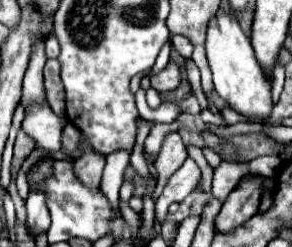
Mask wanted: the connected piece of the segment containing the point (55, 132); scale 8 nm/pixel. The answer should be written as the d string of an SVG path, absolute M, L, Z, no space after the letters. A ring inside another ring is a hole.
M35 37L33 45L31 45L31 59L29 59L29 67L25 71L23 77L23 97L21 103L25 105L25 119L21 123L21 131L25 131L33 141L35 141L35 149L43 149L47 153L57 153L61 149L61 131L65 127L65 123L51 111L47 97L45 97L45 85L43 85L43 65L45 65L47 57L45 57L45 37Z

